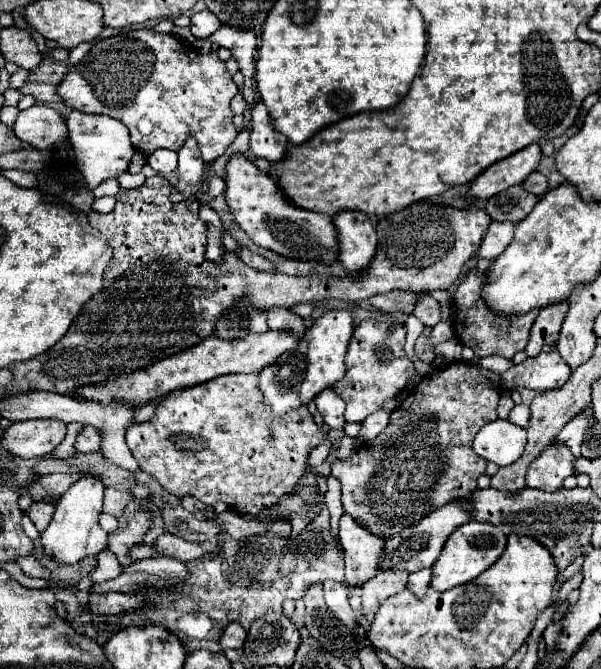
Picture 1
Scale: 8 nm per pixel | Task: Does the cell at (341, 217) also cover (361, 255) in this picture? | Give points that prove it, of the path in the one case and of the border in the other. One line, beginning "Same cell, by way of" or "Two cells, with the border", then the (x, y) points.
Same cell, by way of (364, 252)

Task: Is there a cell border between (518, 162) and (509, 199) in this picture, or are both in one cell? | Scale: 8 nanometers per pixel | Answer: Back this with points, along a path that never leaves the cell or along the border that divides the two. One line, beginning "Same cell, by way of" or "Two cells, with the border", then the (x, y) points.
Two cells, with the border (485, 201), (507, 190), (510, 186), (522, 185)

